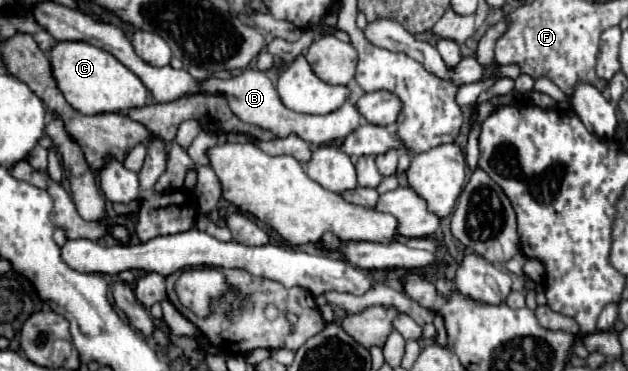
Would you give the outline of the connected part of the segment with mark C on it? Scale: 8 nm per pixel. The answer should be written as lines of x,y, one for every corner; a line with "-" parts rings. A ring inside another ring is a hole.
56,42
50,48
50,64
52,76
64,92
66,102
82,112
82,114
98,114
98,112
128,112
130,108
144,106
148,102
148,90
144,84
110,52
100,50
88,42

